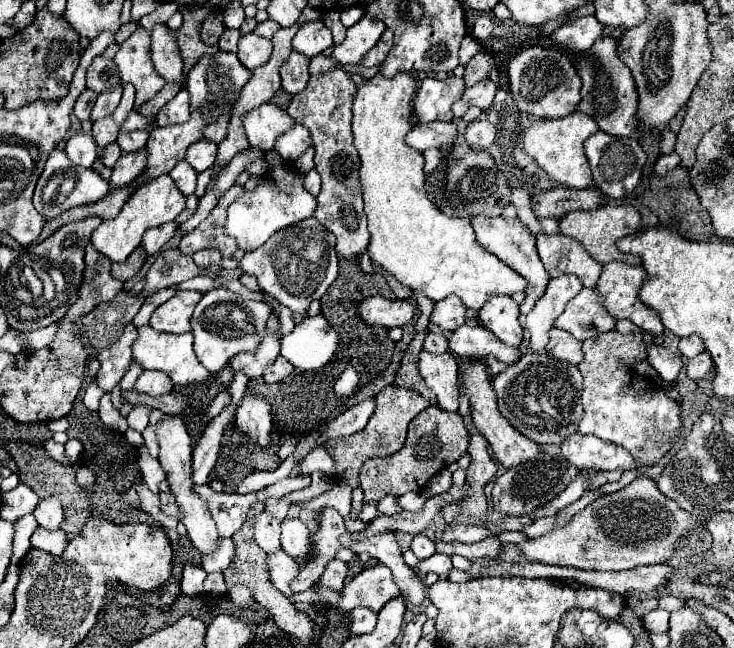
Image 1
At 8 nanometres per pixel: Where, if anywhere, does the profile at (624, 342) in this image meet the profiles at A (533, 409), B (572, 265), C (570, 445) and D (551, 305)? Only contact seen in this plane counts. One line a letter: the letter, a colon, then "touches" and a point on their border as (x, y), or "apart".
A: touches (581, 396)
B: apart
C: touches (613, 444)
D: apart

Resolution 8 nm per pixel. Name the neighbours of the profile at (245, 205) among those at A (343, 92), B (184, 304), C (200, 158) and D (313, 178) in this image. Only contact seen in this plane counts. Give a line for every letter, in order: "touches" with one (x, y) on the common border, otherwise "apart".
A: touches (315, 207)
B: apart
C: apart
D: touches (306, 189)

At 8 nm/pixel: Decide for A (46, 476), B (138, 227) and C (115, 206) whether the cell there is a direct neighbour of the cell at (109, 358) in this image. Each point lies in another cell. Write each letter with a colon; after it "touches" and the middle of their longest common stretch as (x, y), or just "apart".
A: apart
B: apart
C: apart

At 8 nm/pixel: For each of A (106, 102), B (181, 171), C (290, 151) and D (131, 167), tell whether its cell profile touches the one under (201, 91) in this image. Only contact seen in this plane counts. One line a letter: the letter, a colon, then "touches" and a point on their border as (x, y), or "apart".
A: apart
B: apart
C: apart
D: apart

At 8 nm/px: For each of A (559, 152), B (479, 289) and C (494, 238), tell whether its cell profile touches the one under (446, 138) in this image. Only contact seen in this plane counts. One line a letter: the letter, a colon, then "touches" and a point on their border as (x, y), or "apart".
A: apart
B: touches (409, 145)
C: apart

